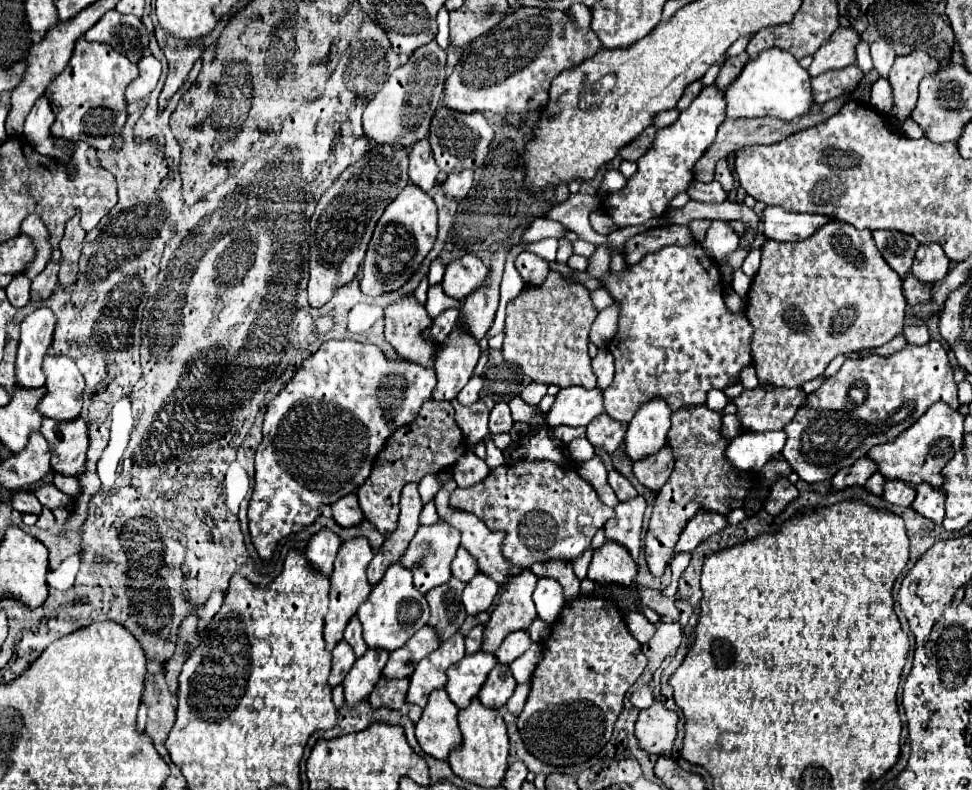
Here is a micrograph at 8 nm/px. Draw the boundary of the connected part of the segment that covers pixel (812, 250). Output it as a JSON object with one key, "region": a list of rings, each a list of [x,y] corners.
{"region":[[[832,220],[806,240],[768,240],[762,246],[762,264],[746,298],[746,316],[754,328],[750,348],[756,362],[758,382],[786,388],[802,386],[820,376],[838,354],[878,348],[890,342],[902,332],[904,312],[906,298],[902,294],[902,278],[884,264],[884,258],[876,252],[876,244],[872,244],[870,230],[858,230],[850,224]]]}

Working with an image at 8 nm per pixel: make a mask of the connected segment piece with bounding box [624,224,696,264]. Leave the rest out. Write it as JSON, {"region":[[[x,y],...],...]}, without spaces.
{"region":[[[668,224],[662,228],[654,228],[650,232],[642,232],[638,236],[634,236],[628,244],[626,244],[626,262],[628,264],[638,264],[642,260],[644,254],[648,252],[656,252],[664,246],[686,246],[690,242],[696,242],[696,238],[692,236],[688,226],[678,226],[678,224]]]}

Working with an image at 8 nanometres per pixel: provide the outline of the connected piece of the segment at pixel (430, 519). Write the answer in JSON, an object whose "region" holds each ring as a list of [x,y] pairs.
{"region":[[[430,500],[430,502],[426,502],[424,504],[424,510],[422,510],[422,514],[420,514],[420,524],[436,524],[440,518],[438,518],[438,512],[436,512],[436,508],[434,508],[434,500]]]}

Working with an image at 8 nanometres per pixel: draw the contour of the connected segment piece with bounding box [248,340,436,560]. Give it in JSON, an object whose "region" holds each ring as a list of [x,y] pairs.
{"region":[[[330,340],[306,360],[292,382],[268,404],[264,418],[264,438],[256,452],[256,484],[248,504],[248,522],[252,542],[260,558],[268,560],[276,542],[290,532],[312,524],[324,504],[332,504],[350,492],[358,492],[370,476],[372,462],[388,436],[418,416],[424,400],[432,398],[436,374],[432,368],[412,362],[390,362],[378,346],[352,340]]]}

